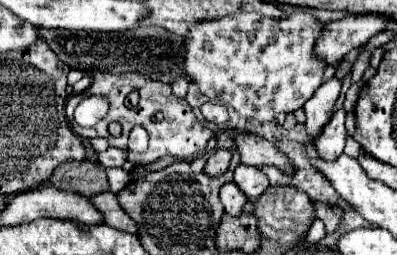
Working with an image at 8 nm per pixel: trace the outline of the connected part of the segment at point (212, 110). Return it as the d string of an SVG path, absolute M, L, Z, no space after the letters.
M208 101L208 103L204 103L204 105L200 107L200 111L202 111L204 119L210 121L210 123L218 123L218 125L222 125L222 123L228 121L228 111L226 111L224 105L210 103L210 101Z

